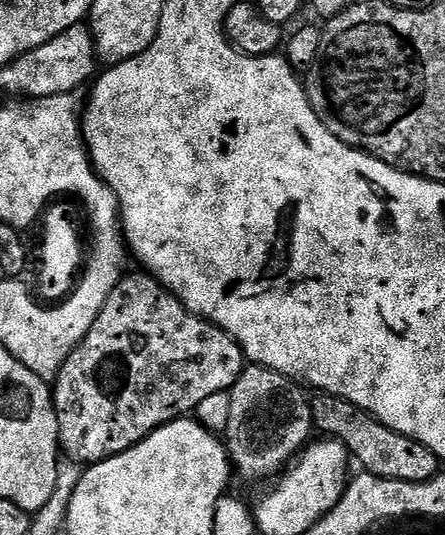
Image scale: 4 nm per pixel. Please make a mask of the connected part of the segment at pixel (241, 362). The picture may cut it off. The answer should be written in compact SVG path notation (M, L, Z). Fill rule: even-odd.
M127 273L118 281L116 288L112 288L108 300L104 300L104 308L100 308L100 316L96 316L96 320L90 331L84 336L84 340L78 342L78 347L68 356L68 360L64 360L57 378L53 379L52 393L54 396L54 411L58 417L58 444L61 453L65 457L67 454L70 457L67 459L71 463L93 464L103 462L136 444L140 444L140 440L144 440L149 434L156 432L169 422L175 422L178 418L193 415L207 396L216 396L216 392L230 391L236 384L236 380L240 380L243 370L248 365L248 359L243 354L240 344L236 344L236 340L232 340L232 336L228 336L228 332L224 332L218 326L213 326L211 322L206 322L203 318L197 318L195 314L186 310L181 300L175 294L169 294L151 274L137 273Z

